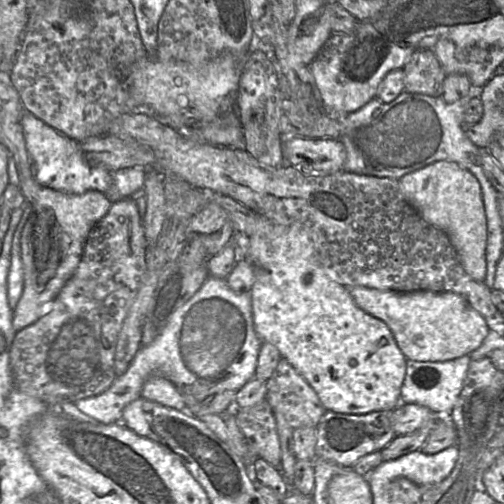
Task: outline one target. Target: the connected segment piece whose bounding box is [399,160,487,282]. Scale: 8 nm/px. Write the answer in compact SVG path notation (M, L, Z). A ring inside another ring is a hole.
M441 160L404 175L399 185L404 199L420 217L448 235L466 273L477 281L485 282L487 219L476 177L454 162Z

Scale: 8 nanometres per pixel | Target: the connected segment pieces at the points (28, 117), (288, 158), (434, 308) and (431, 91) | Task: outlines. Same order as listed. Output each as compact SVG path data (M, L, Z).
M25 108L20 121L25 135L25 147L38 183L70 194L82 194L90 190L98 190L105 194L111 184L111 171L90 163L79 141L60 133Z
M286 137L283 140L282 150L286 165L313 174L327 175L341 171L346 160L346 149L342 142L330 138Z
M362 286L349 287L348 292L358 307L388 326L407 359L439 362L470 355L481 346L490 330L485 318L454 292L400 293Z
M416 51L402 71L405 92L431 97L442 96L446 74L432 51Z

